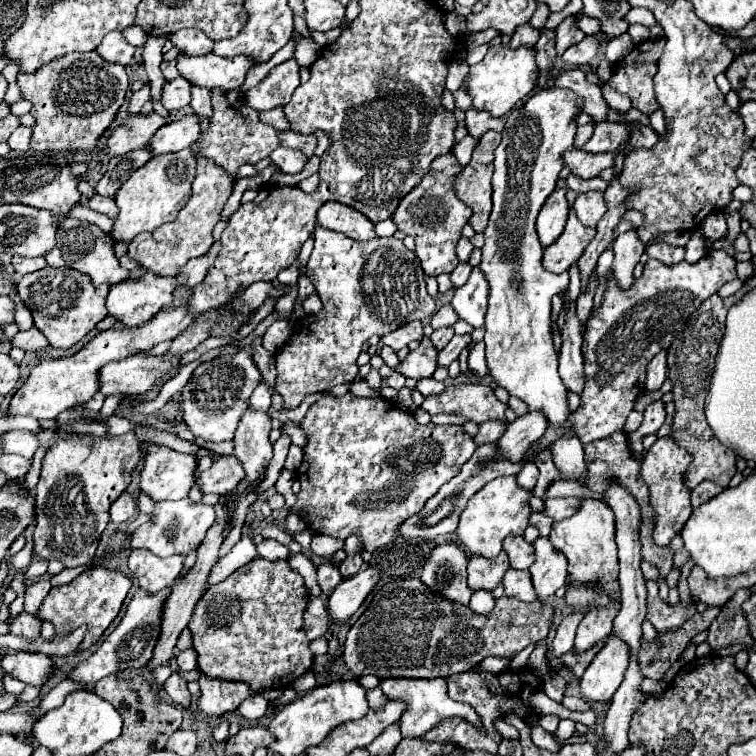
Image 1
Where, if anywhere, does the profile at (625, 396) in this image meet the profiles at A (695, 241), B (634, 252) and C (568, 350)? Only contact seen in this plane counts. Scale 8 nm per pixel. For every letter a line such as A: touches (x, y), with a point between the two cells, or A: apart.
A: touches (698, 260)
B: touches (618, 281)
C: touches (583, 363)

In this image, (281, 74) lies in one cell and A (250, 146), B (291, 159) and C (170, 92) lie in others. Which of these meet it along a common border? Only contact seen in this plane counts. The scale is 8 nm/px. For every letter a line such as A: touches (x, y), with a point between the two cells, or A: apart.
A: touches (249, 105)
B: apart
C: apart

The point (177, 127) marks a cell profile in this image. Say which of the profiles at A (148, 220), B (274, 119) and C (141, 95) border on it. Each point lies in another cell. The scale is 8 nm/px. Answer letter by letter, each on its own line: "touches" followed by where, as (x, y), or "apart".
A: touches (172, 152)
B: apart
C: apart

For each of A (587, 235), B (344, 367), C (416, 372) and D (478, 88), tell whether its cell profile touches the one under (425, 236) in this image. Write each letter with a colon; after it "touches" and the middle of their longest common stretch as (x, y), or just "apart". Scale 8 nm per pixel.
A: apart
B: touches (420, 262)
C: apart
D: apart

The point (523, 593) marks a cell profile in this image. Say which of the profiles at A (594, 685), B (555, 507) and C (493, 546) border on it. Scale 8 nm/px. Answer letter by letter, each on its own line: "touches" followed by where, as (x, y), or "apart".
A: apart
B: apart
C: apart

